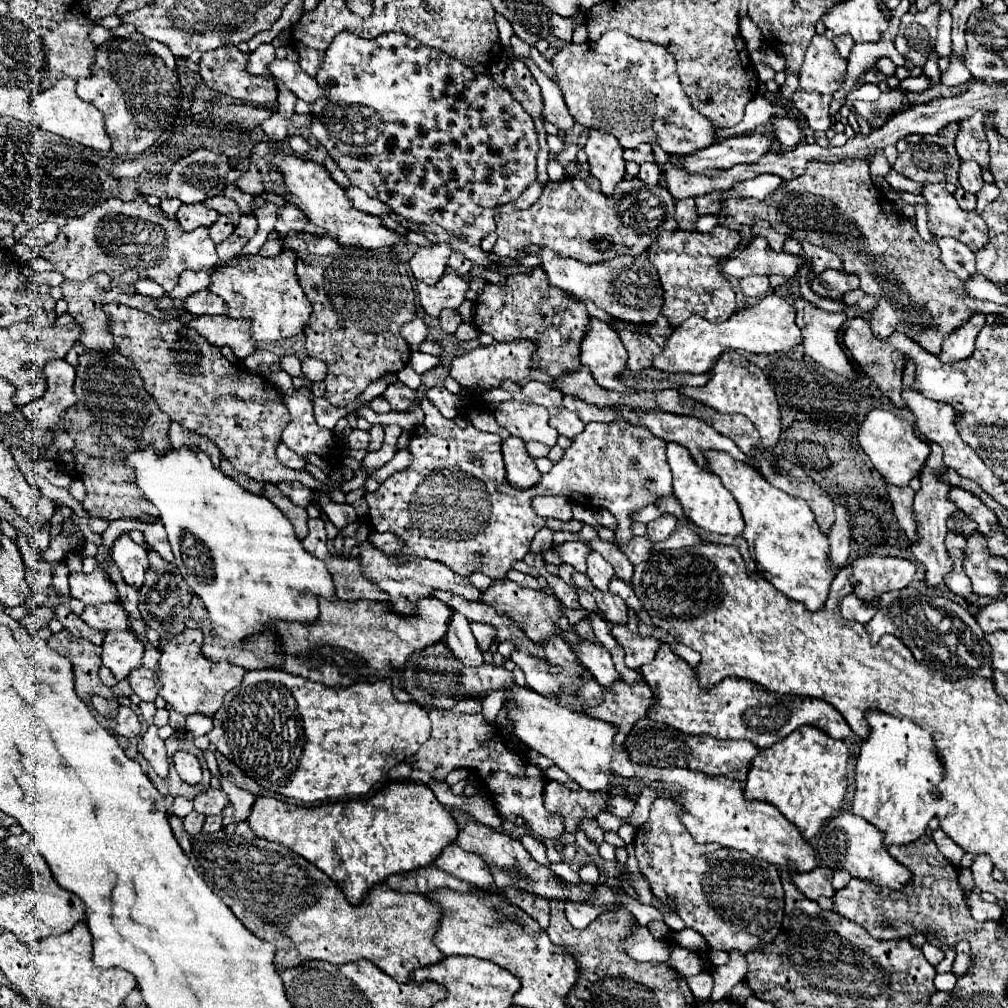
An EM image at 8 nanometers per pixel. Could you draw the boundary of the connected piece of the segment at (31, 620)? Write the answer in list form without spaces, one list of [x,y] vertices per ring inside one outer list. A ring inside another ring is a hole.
[[[38,607],[38,609],[30,611],[20,623],[22,623],[30,633],[36,633],[38,629],[46,627],[54,617],[56,617],[56,615],[54,615],[52,609],[48,609],[48,607]]]

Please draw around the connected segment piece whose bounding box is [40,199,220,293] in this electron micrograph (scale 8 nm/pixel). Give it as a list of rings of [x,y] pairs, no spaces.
[[[108,199],[90,209],[80,219],[70,219],[66,227],[58,231],[58,237],[50,245],[40,249],[40,255],[50,261],[56,271],[72,281],[86,281],[88,275],[104,271],[120,283],[134,285],[140,279],[152,279],[160,283],[166,293],[170,293],[178,285],[182,271],[208,271],[216,263],[220,263],[216,245],[208,237],[206,227],[198,227],[198,231],[186,233],[182,231],[182,227],[178,227],[176,219],[162,219],[162,223],[154,223],[154,227],[162,227],[158,241],[138,241],[146,223],[152,221],[134,219],[134,209],[124,205],[126,203],[120,199]]]

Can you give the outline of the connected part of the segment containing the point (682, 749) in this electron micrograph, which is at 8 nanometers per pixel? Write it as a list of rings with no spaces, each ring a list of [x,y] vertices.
[[[644,717],[634,725],[634,731],[626,737],[626,751],[630,755],[630,761],[640,765],[698,769],[706,775],[722,775],[742,783],[748,775],[754,755],[758,753],[758,747],[750,741],[718,741],[710,735],[686,735],[660,721]]]

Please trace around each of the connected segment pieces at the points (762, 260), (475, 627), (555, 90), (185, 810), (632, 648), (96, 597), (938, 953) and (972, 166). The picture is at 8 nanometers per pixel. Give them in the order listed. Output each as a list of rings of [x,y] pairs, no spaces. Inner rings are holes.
[[[754,237],[742,251],[738,257],[732,259],[724,259],[722,269],[726,275],[732,275],[736,279],[748,277],[748,275],[784,275],[784,277],[792,277],[798,267],[800,267],[802,259],[798,255],[790,255],[790,253],[776,253],[770,249],[766,237]]]
[[[470,623],[470,629],[472,629],[472,635],[478,641],[480,651],[488,651],[490,645],[494,643],[496,627],[494,625],[486,625],[486,623]]]
[[[524,61],[526,67],[530,69],[530,73],[534,75],[534,79],[538,81],[540,89],[542,89],[542,99],[544,99],[544,119],[552,125],[556,125],[560,131],[570,131],[572,125],[574,125],[574,117],[570,115],[566,103],[564,103],[564,97],[562,97],[562,91],[560,87],[546,75],[542,73],[534,61]]]
[[[184,797],[174,799],[174,813],[178,817],[186,817],[190,811],[192,811],[192,801],[190,799],[184,799]]]
[[[608,623],[612,637],[622,645],[626,653],[626,665],[630,669],[640,669],[642,665],[650,663],[654,659],[656,649],[660,647],[660,641],[654,637],[640,637],[626,629],[626,625],[614,625]]]
[[[98,569],[92,573],[70,573],[70,595],[82,599],[86,605],[118,601],[118,591],[110,579]]]
[[[924,943],[924,945],[922,945],[922,953],[924,953],[924,957],[928,959],[930,965],[938,965],[938,963],[944,959],[942,949],[938,949],[938,947],[930,945],[930,943]]]
[[[960,161],[960,173],[958,173],[958,181],[960,185],[970,191],[970,193],[978,193],[984,179],[980,173],[980,165],[976,161]]]

